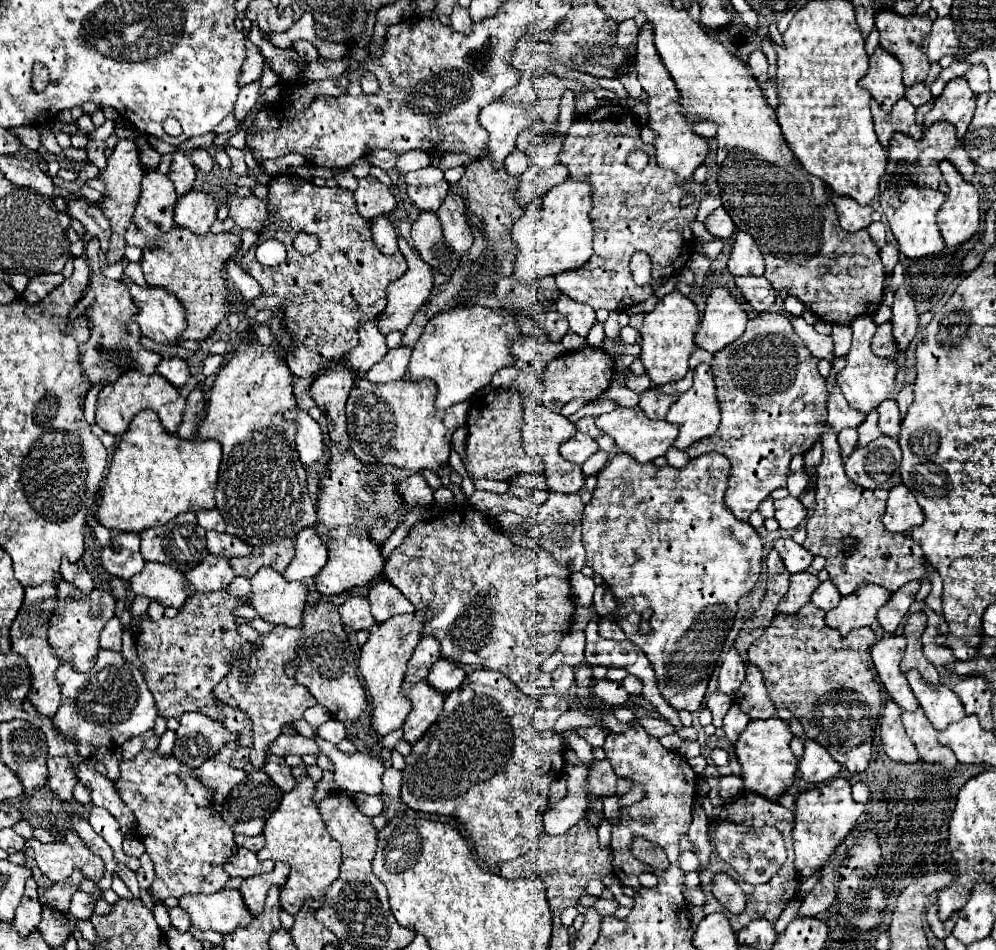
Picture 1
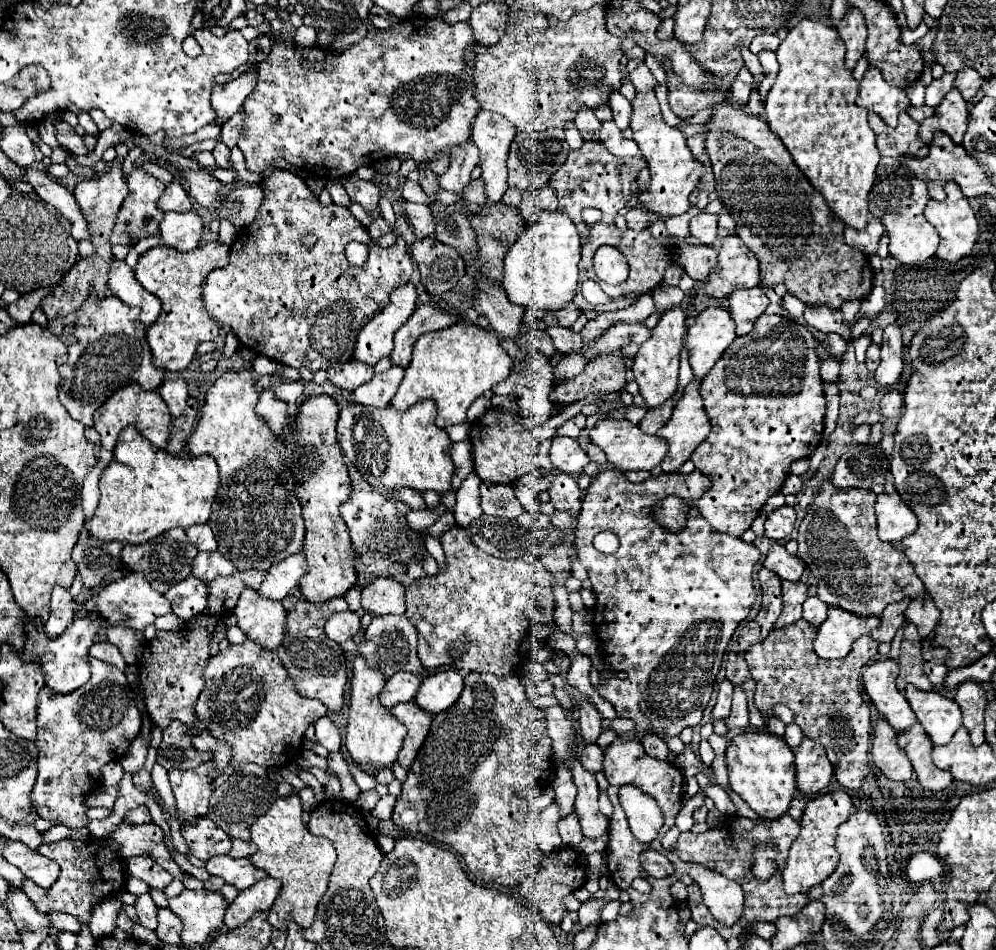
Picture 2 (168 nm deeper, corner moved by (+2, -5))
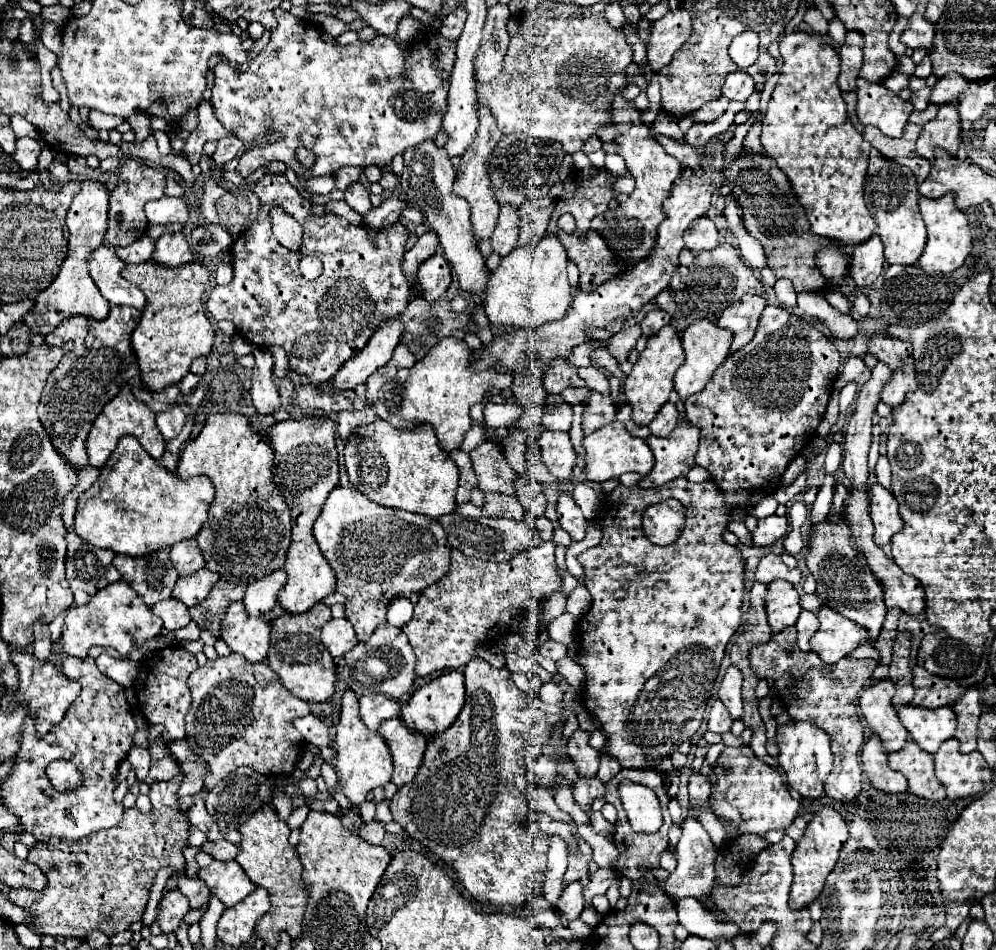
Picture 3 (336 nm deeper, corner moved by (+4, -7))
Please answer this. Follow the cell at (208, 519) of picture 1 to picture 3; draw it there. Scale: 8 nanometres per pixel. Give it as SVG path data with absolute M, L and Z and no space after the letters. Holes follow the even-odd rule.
M186 539L182 543L176 543L170 551L170 559L174 567L180 571L180 575L194 573L204 567L202 551L198 551L198 541L196 539Z

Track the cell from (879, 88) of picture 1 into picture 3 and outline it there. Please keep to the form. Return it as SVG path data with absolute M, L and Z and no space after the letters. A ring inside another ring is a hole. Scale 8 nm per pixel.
M858 79L858 105L856 115L862 125L874 125L888 137L901 137L902 129L914 111L910 101L902 101L898 95L892 95L882 83L870 83Z

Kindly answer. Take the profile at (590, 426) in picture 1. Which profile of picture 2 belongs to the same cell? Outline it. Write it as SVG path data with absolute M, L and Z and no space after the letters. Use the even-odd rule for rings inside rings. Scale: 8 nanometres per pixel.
M576 415L576 417L572 417L572 419L568 419L566 423L564 423L564 427L562 427L562 431L564 431L564 435L568 435L568 437L578 437L580 435L580 431L584 429L584 417L582 415Z

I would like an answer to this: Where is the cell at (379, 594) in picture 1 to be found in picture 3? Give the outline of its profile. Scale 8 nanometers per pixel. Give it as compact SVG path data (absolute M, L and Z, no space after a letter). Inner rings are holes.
M382 623L364 643L358 643L352 647L346 655L346 665L342 671L342 679L348 683L348 687L358 695L368 693L384 693L394 699L402 699L406 695L416 679L414 667L416 667L416 655L400 627L394 627L390 623Z

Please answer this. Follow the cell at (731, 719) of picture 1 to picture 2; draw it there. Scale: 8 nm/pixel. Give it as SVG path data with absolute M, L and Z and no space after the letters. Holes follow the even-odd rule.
M736 685L734 687L734 695L732 695L732 713L726 721L726 725L732 729L732 727L742 727L746 729L748 727L748 707L746 707L746 695L744 691Z

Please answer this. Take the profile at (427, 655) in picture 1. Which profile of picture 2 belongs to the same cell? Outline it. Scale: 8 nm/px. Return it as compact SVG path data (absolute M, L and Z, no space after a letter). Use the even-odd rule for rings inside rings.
M396 673L386 681L378 699L388 709L396 703L406 703L414 699L420 683L422 683L422 673L418 673L416 677L412 677L412 673Z

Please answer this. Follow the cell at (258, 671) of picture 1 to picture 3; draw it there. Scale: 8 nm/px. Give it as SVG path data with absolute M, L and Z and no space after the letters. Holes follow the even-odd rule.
M228 655L218 657L216 661L208 661L204 667L198 667L188 677L188 687L192 693L192 707L186 715L186 739L196 755L202 755L210 765L210 773L204 779L204 787L212 789L218 781L226 775L236 771L238 767L246 765L262 775L288 775L294 771L298 755L304 747L302 735L294 727L294 719L308 715L310 707L306 701L292 695L278 675L270 669L266 661L262 663L246 663L242 655Z

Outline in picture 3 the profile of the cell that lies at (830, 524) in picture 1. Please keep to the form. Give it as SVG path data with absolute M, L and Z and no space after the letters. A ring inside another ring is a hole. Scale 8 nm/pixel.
M844 505L836 521L826 515L822 523L810 527L804 561L808 571L816 577L816 595L820 597L820 603L866 627L870 631L870 637L876 639L882 631L886 615L886 605L882 603L882 583L878 583L878 579L870 575L866 559L862 559L862 555L858 555L858 551L854 551L850 543L850 523L846 519Z

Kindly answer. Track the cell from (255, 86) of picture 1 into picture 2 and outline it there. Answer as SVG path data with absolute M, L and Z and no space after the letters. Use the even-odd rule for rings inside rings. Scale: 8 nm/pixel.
M236 113L230 121L224 123L220 137L222 137L222 143L224 143L228 149L236 147L236 141L238 141L238 135L240 135L240 125L242 125L242 123L244 123L244 113Z

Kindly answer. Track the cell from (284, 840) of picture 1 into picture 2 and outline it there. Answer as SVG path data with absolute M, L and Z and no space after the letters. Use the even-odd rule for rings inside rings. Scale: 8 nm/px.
M280 797L270 809L250 825L252 843L258 851L250 857L252 865L266 871L270 877L276 877L282 883L282 889L268 911L268 921L274 929L284 929L286 919L296 921L302 929L308 929L314 921L316 905L328 889L328 873L336 861L336 851L328 839L314 837L302 825L302 807L300 797Z

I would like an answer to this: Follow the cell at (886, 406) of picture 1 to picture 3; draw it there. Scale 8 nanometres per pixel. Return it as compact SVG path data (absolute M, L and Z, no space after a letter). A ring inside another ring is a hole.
M884 329L874 333L870 343L870 353L874 353L880 361L888 363L894 371L890 383L882 389L882 401L892 409L902 405L902 399L908 391L914 391L918 387L916 375L914 375L914 359L912 359L912 347L904 341L898 341L890 337Z

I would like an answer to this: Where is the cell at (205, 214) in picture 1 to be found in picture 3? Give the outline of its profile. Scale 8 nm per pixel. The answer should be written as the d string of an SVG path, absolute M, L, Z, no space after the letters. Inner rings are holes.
M182 231L178 233L164 233L156 241L156 249L152 253L152 259L156 263L162 263L166 267L176 267L192 261L192 251L186 241L186 235Z

